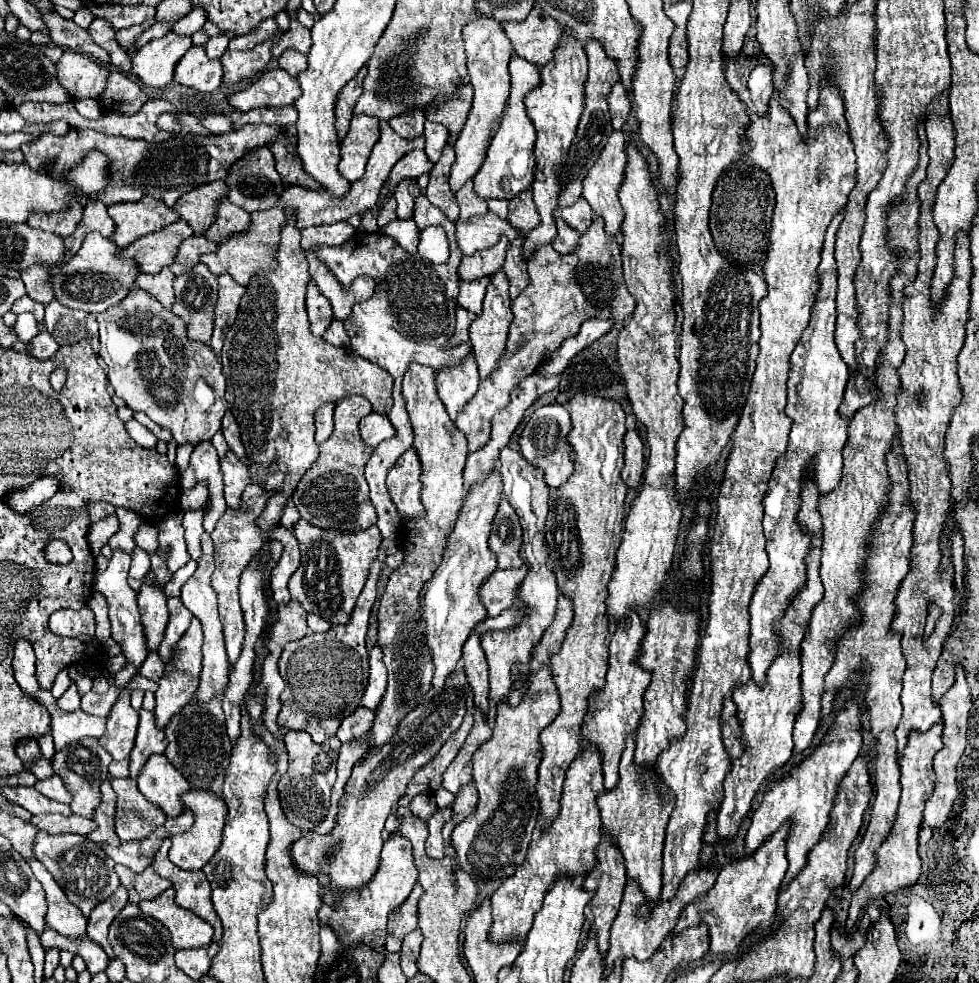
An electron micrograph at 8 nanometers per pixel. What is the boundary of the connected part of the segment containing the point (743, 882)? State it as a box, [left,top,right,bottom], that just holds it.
[672,824,788,954]

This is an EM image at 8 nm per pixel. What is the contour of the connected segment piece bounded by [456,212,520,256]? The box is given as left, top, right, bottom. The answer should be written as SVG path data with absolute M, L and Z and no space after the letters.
M488 212L480 218L470 218L466 222L456 222L456 240L458 248L464 256L474 254L476 250L484 250L488 246L494 246L500 238L500 234L506 234L512 242L520 232L514 230L506 220L498 218L494 212Z

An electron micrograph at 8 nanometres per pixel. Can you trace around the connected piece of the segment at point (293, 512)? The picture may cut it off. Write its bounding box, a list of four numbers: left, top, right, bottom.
[280,495,301,530]

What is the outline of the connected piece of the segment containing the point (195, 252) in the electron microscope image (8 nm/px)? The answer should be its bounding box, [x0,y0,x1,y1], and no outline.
[168,236,216,274]

